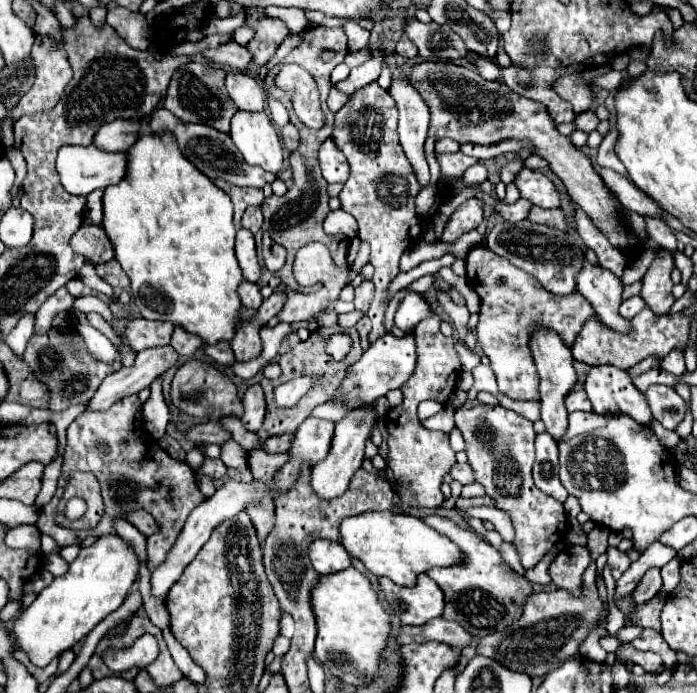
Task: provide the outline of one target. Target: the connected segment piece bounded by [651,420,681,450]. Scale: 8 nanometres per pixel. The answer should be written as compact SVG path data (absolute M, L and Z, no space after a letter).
M653 420L651 430L653 430L653 432L655 432L655 436L659 438L659 442L661 442L663 446L667 446L669 450L673 450L673 448L681 442L681 436L679 436L677 432L669 432L669 430L667 430L667 428L663 428L661 424L657 424L657 420Z

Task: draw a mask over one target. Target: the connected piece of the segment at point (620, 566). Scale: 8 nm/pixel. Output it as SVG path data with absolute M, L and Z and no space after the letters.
M609 548L607 550L607 556L609 556L609 566L613 570L613 578L621 578L621 574L631 566L631 560L627 558L625 552L619 552L617 548Z

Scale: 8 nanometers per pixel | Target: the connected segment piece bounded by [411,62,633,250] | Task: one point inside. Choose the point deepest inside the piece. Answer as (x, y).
(465, 107)

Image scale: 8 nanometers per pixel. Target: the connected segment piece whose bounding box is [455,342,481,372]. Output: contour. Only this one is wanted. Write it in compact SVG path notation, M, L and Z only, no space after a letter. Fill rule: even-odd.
M455 342L455 346L457 346L457 354L459 354L459 358L461 358L463 370L469 370L469 372L471 372L475 366L479 366L479 362L481 362L479 354L471 352L463 342Z

